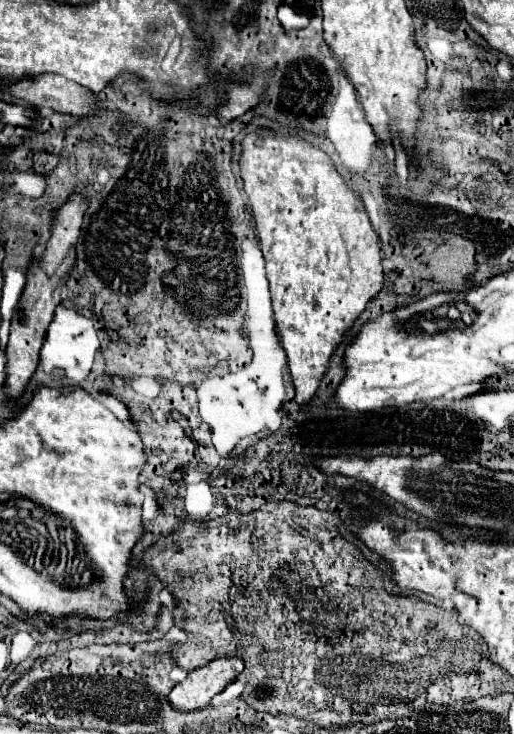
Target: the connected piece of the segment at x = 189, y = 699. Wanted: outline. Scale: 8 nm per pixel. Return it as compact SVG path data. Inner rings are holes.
M219 657L203 667L189 671L187 679L177 683L169 693L169 703L175 711L197 711L207 707L211 697L221 693L239 673L243 661L237 657Z

